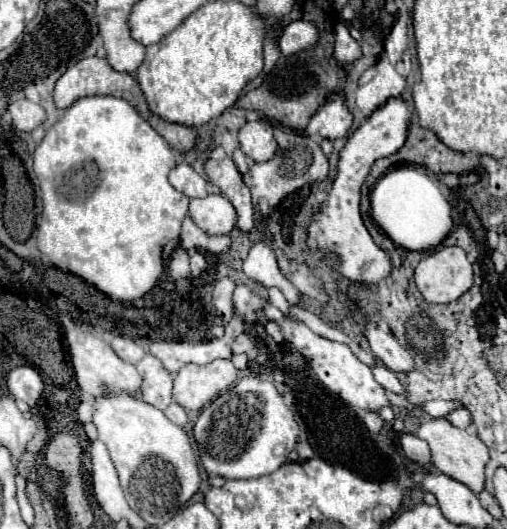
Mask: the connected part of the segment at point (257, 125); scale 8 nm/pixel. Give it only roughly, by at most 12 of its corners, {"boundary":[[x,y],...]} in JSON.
{"boundary":[[247,121],[239,131],[241,151],[255,163],[279,147],[269,121]]}

